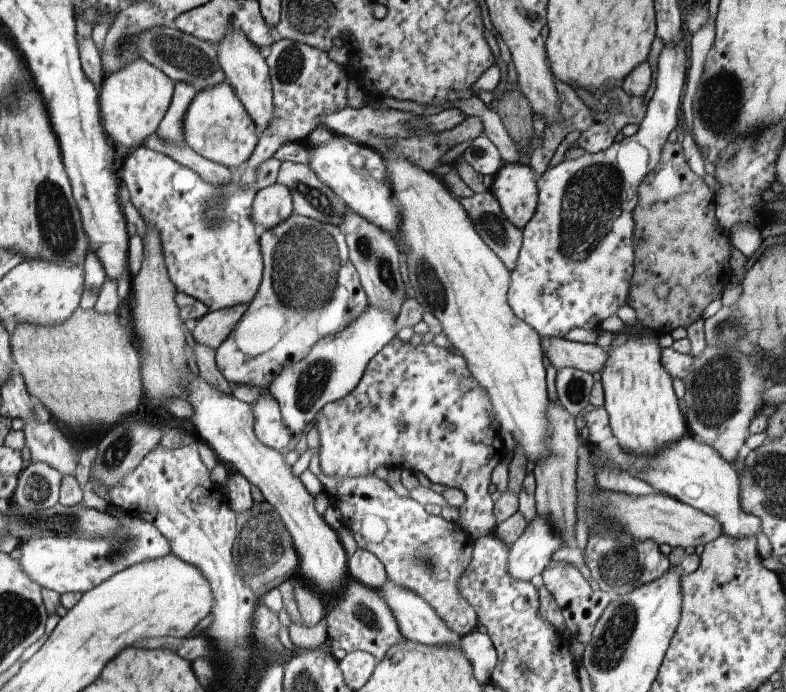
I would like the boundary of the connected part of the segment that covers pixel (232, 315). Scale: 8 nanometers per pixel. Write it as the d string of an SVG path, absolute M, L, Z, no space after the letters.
M249 304L208 311L197 320L192 332L196 342L217 349L236 330L237 324L249 310Z

